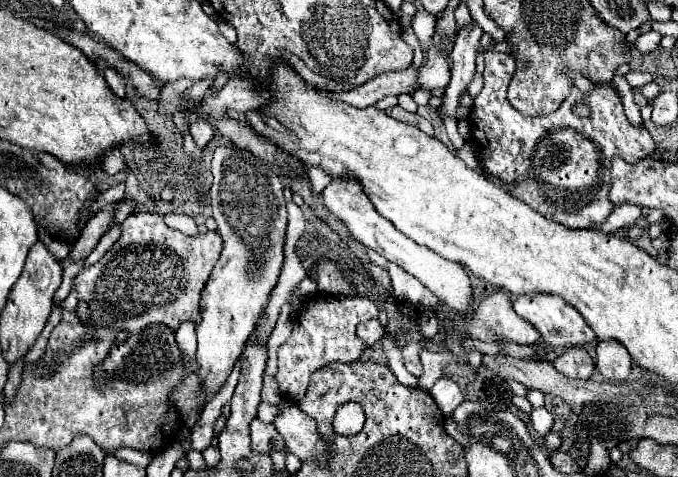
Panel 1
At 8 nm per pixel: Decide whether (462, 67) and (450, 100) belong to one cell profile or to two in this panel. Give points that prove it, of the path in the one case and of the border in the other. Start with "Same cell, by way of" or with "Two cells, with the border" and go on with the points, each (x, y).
Same cell, by way of (457, 83)

